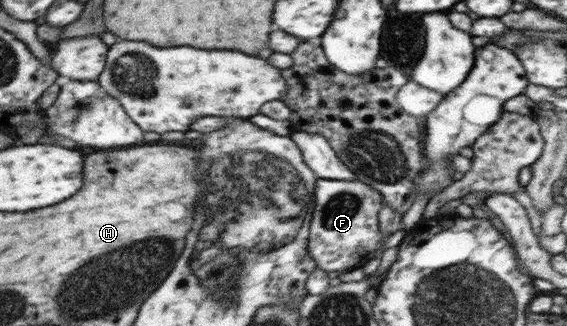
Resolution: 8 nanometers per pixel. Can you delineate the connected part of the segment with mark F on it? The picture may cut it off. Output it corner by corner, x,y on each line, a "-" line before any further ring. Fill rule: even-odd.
357,178
355,181
317,179
315,209
309,233
309,253
313,258
313,266
325,272
361,268
371,251
379,247
381,230
377,214
381,206
379,192

